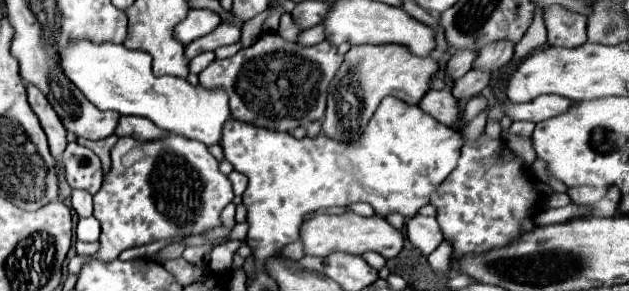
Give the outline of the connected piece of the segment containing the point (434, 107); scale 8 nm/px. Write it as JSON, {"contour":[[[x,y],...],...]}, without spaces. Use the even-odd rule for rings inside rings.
{"contour":[[[445,87],[441,91],[429,89],[427,95],[419,101],[419,107],[447,127],[455,127],[459,123],[459,117],[461,117],[457,101],[451,97],[449,87]]]}

